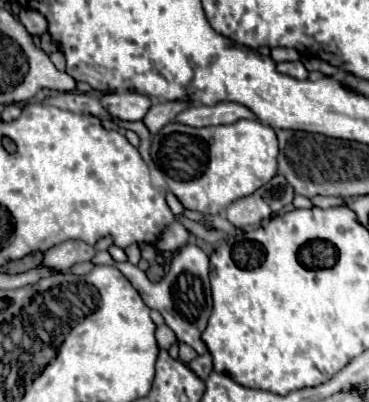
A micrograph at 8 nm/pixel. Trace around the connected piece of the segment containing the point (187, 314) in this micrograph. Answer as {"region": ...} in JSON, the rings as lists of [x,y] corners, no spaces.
{"region":[[[186,245],[182,247],[176,257],[172,259],[170,263],[170,269],[166,273],[166,277],[160,281],[160,283],[150,283],[146,273],[138,267],[134,267],[132,263],[116,263],[108,251],[98,252],[92,259],[93,265],[116,265],[128,279],[130,283],[138,289],[138,293],[142,295],[144,303],[150,307],[150,309],[156,309],[166,325],[176,333],[178,341],[180,343],[186,343],[190,345],[198,355],[204,355],[206,353],[206,347],[200,339],[202,331],[206,329],[206,323],[208,323],[208,317],[212,313],[212,297],[210,297],[210,281],[208,281],[208,257],[206,253],[196,247],[196,245]]]}

